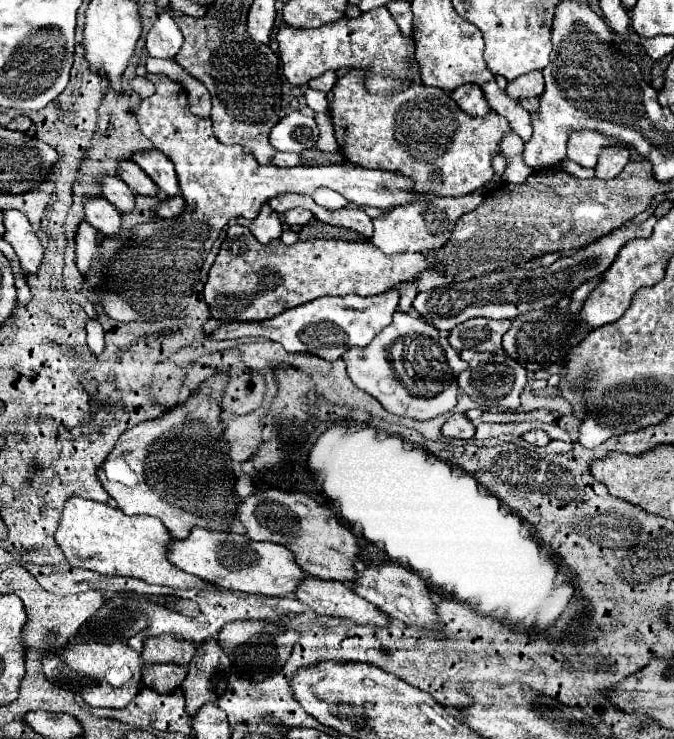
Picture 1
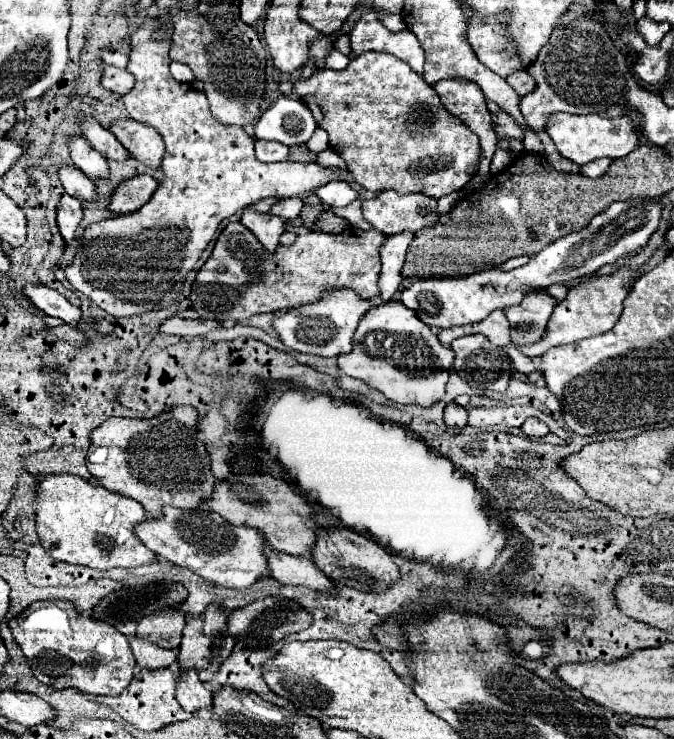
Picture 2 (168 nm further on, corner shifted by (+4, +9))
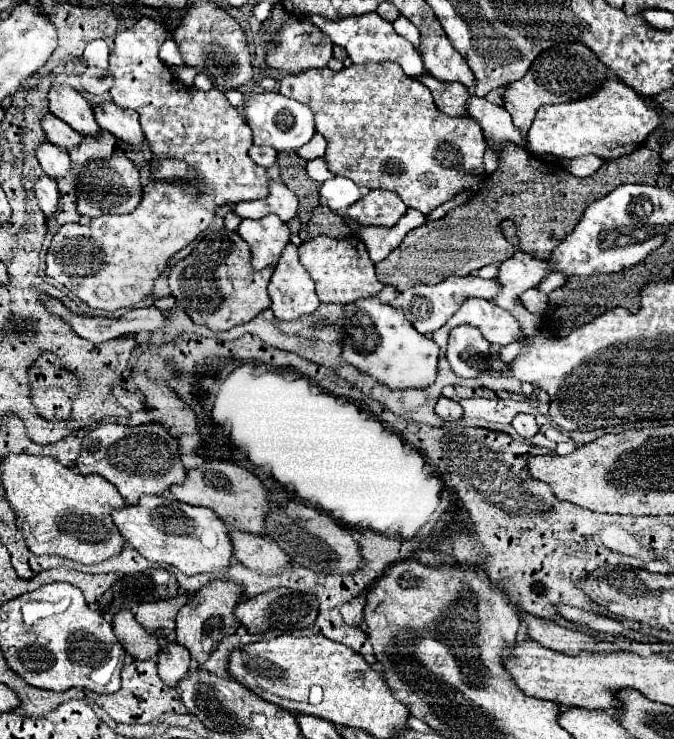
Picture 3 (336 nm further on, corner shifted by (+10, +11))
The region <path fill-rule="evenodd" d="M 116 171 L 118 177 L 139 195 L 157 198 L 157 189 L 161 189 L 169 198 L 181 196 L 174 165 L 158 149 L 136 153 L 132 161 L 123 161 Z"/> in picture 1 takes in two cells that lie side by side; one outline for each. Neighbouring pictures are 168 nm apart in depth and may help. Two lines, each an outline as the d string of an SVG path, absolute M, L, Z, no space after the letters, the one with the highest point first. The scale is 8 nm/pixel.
M158 149L142 151L132 156L134 163L137 163L147 175L155 182L163 193L167 193L169 198L181 196L179 180L174 165L164 153Z
M123 161L116 170L118 177L127 183L127 186L131 190L135 191L142 196L150 198L157 198L157 189L155 182L152 182L151 178L137 163L132 161Z

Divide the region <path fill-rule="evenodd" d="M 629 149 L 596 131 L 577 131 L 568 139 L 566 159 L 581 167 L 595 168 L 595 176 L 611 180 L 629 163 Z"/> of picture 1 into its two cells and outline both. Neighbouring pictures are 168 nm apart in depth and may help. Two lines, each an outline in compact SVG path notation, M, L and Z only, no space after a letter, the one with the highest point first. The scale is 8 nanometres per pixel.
M577 131L568 139L566 159L581 167L595 168L600 151L608 146L620 146L620 143L596 131Z
M626 146L603 147L598 155L598 163L595 166L595 176L602 180L611 180L629 163L629 149Z

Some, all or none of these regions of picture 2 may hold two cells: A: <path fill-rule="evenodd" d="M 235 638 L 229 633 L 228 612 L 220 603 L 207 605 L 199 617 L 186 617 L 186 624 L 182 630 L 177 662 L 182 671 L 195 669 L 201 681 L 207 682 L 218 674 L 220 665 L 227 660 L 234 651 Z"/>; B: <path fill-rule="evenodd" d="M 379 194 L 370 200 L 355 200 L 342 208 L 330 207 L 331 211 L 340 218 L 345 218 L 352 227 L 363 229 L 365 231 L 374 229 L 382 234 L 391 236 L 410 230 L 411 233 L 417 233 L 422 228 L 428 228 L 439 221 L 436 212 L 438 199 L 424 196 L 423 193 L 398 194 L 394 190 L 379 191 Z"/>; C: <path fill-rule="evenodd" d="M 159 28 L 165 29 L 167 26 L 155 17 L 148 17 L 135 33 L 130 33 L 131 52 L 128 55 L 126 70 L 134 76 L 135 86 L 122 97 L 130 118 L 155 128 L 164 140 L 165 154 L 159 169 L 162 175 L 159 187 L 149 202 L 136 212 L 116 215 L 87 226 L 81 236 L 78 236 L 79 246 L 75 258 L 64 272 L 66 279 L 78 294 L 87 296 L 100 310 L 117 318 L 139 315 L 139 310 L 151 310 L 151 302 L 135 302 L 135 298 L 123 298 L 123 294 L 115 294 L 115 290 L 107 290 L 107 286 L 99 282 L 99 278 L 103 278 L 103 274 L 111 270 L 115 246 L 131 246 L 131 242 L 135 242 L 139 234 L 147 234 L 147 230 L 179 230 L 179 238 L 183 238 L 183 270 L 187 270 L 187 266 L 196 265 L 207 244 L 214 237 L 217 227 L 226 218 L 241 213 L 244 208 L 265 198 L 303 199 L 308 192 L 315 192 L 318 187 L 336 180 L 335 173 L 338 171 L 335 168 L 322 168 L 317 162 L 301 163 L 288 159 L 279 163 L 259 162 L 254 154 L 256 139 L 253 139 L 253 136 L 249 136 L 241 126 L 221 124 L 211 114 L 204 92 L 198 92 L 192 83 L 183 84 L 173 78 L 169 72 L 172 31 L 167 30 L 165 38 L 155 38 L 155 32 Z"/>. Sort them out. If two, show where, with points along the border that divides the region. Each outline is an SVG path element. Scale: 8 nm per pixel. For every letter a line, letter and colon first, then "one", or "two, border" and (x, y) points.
A: one
B: two, border (362, 200), (361, 213), (372, 228)
C: one

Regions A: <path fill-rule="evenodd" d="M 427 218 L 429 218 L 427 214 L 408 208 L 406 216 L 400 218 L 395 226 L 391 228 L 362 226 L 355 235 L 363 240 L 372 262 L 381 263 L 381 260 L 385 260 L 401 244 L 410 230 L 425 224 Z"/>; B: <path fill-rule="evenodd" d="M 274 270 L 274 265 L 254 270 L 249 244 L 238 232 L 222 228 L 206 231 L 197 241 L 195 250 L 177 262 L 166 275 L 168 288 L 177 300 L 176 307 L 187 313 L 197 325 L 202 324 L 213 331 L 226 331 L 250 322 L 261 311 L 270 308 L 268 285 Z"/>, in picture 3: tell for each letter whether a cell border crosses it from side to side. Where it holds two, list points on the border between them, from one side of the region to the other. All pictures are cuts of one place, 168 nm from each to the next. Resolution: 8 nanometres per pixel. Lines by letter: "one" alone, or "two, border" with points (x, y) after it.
A: one
B: one

